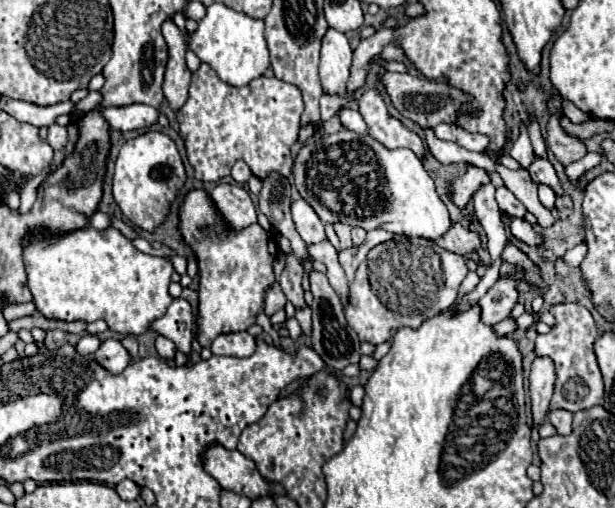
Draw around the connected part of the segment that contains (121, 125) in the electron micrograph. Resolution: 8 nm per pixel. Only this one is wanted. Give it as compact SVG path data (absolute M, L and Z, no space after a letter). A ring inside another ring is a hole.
M140 103L140 105L104 109L104 117L110 123L110 129L114 131L134 131L158 123L158 109Z

